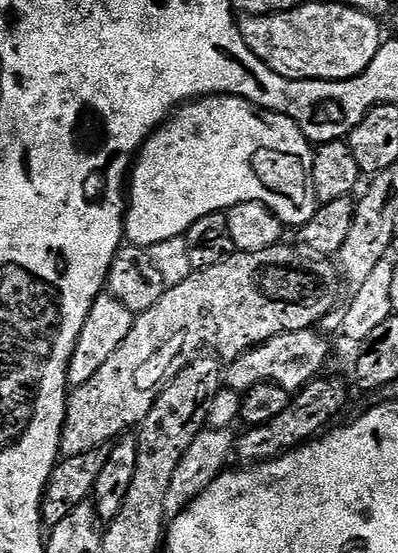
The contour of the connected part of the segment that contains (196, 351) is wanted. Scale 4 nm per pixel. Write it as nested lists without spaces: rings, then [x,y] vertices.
[[[281,242],[270,246],[266,250],[254,250],[253,252],[233,252],[222,262],[218,262],[218,266],[210,266],[209,268],[201,268],[193,270],[190,275],[182,282],[165,287],[162,298],[158,298],[158,302],[154,302],[154,306],[150,306],[150,310],[139,313],[133,319],[130,334],[126,334],[126,338],[122,342],[122,346],[118,346],[118,350],[114,350],[114,354],[110,354],[110,358],[106,358],[105,365],[102,370],[98,370],[98,374],[94,374],[94,378],[90,378],[90,382],[86,382],[82,386],[72,388],[68,398],[68,409],[64,415],[64,429],[60,435],[60,451],[65,457],[86,454],[96,449],[103,449],[105,446],[111,445],[117,438],[125,435],[129,430],[135,429],[143,424],[146,414],[150,414],[150,410],[154,406],[154,402],[162,394],[162,390],[171,380],[182,371],[187,364],[191,364],[205,350],[215,354],[221,361],[231,362],[237,360],[243,352],[248,352],[252,348],[256,348],[259,344],[264,344],[270,338],[274,338],[283,332],[293,332],[294,330],[306,330],[313,326],[319,325],[324,317],[329,316],[337,307],[336,291],[339,290],[340,284],[342,288],[342,280],[332,269],[333,261],[323,256],[309,254],[303,247],[295,246],[291,248],[287,242]]]

